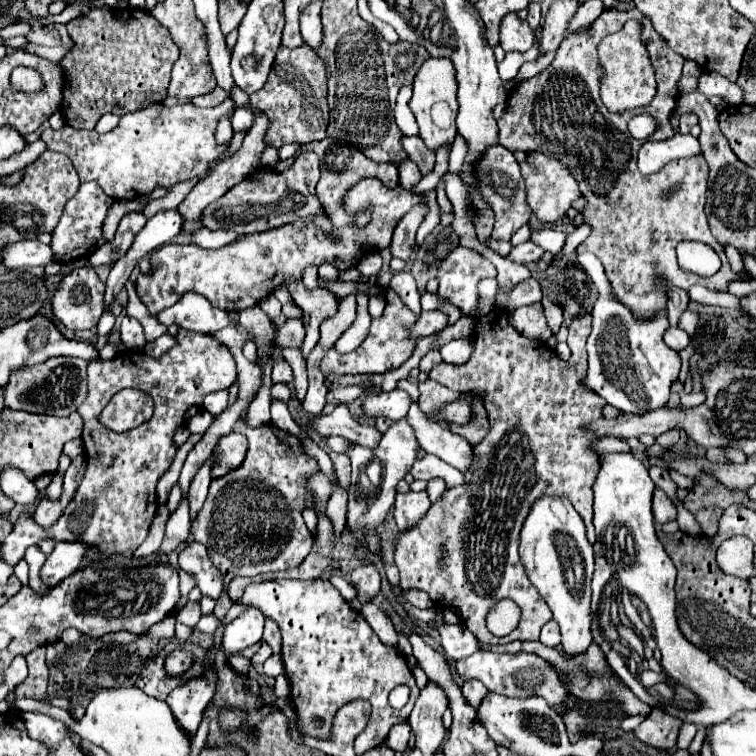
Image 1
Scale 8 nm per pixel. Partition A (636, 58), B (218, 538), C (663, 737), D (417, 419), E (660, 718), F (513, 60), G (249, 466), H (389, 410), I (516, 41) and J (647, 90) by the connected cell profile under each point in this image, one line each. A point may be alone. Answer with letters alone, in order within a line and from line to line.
A J
B G
C E
D
F
H
I

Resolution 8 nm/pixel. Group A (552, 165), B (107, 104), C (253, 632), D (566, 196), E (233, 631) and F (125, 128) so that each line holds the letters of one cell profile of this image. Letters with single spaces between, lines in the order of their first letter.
A D
B
C E
F

